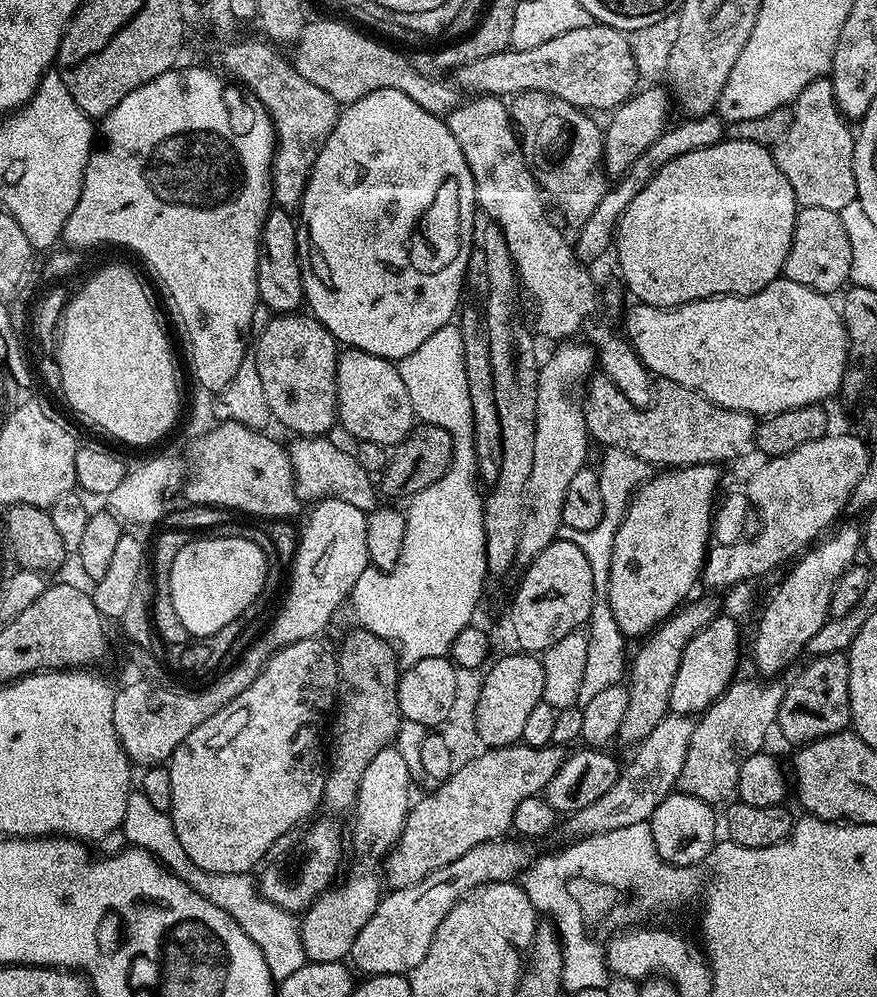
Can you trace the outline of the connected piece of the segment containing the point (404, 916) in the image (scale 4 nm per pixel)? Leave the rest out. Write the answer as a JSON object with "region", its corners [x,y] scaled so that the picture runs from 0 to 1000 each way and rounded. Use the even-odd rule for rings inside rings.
{"region":[[[579,842],[555,843],[553,847],[540,849],[540,853],[531,853],[531,857],[522,861],[522,865],[513,865],[513,869],[504,869],[504,873],[495,873],[495,877],[490,877],[481,885],[466,891],[444,894],[434,902],[426,917],[422,917],[422,925],[417,925],[413,933],[408,933],[408,941],[404,941],[399,956],[400,970],[407,976],[415,975],[410,977],[416,980],[446,975],[469,976],[470,972],[477,969],[477,965],[486,961],[486,953],[490,953],[495,937],[499,937],[499,929],[504,929],[504,921],[513,917],[517,909],[531,896],[539,895],[548,887],[587,884],[601,872],[604,858],[602,859],[601,853],[596,851],[599,848],[587,842]]]}

